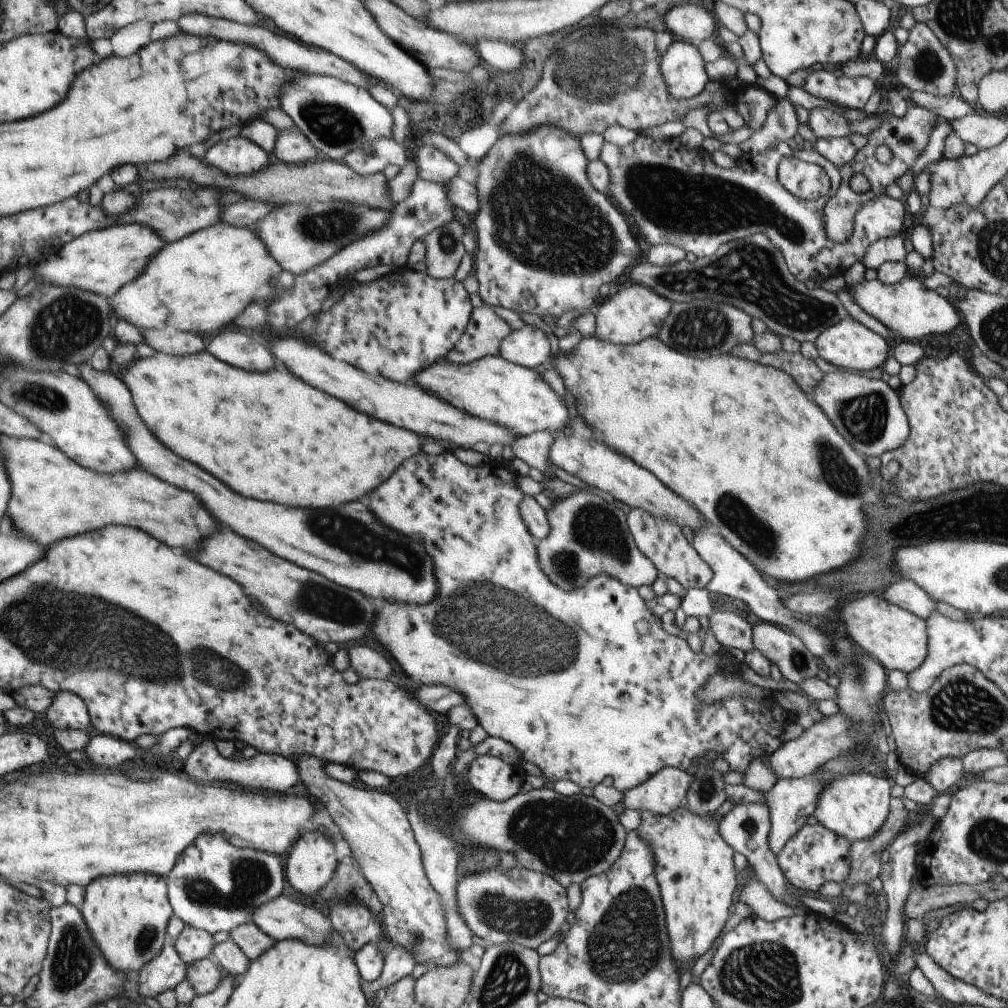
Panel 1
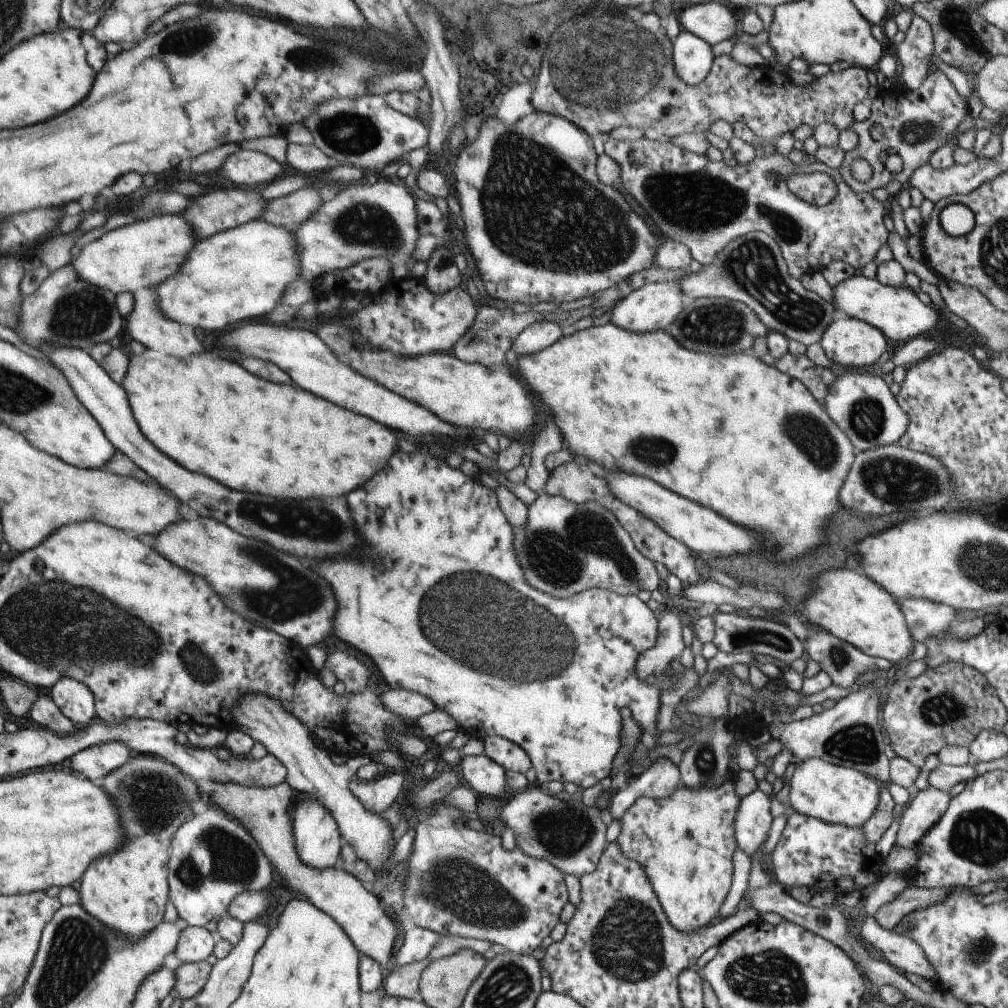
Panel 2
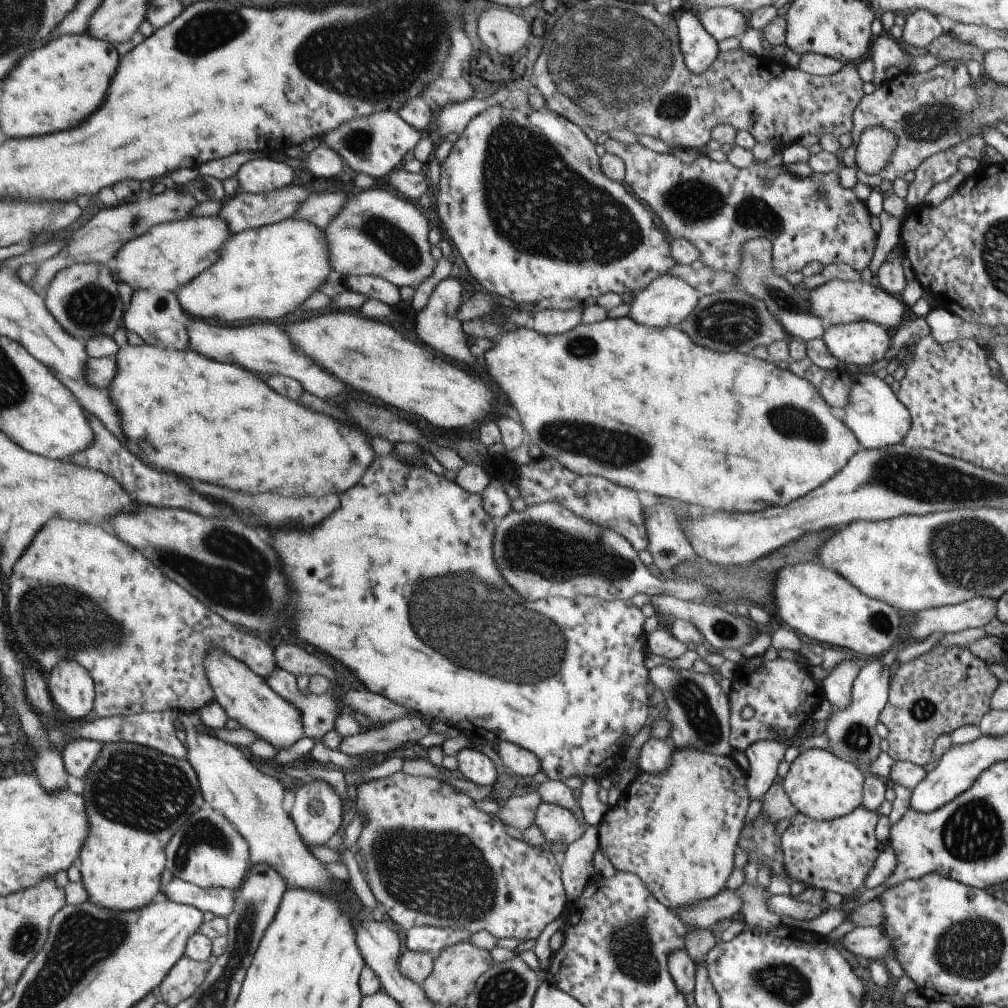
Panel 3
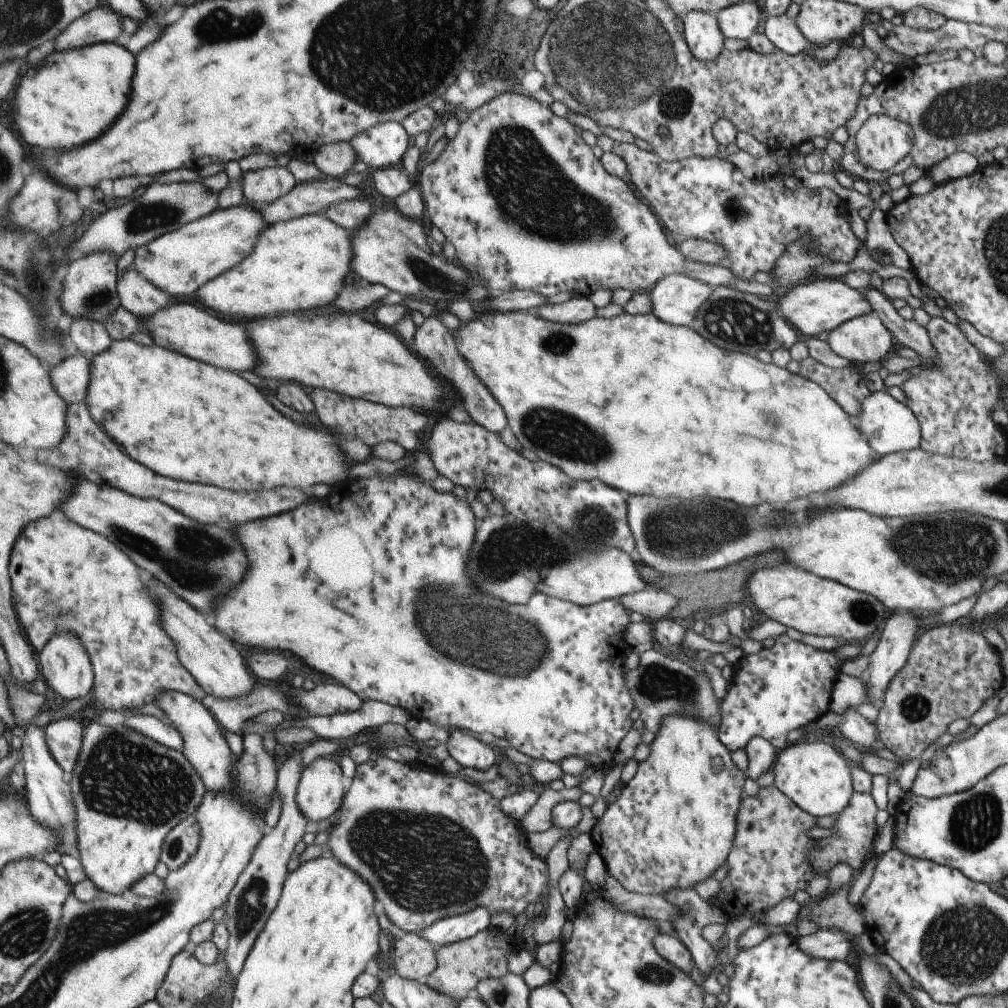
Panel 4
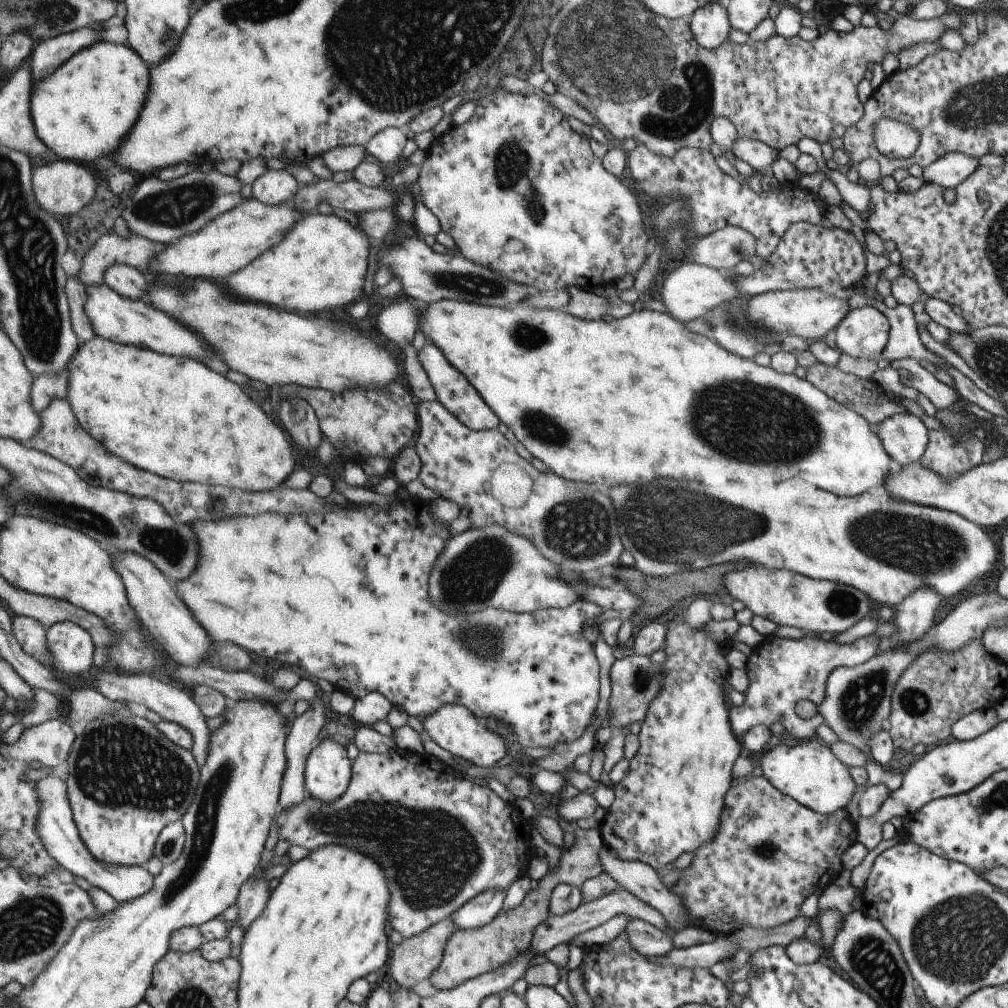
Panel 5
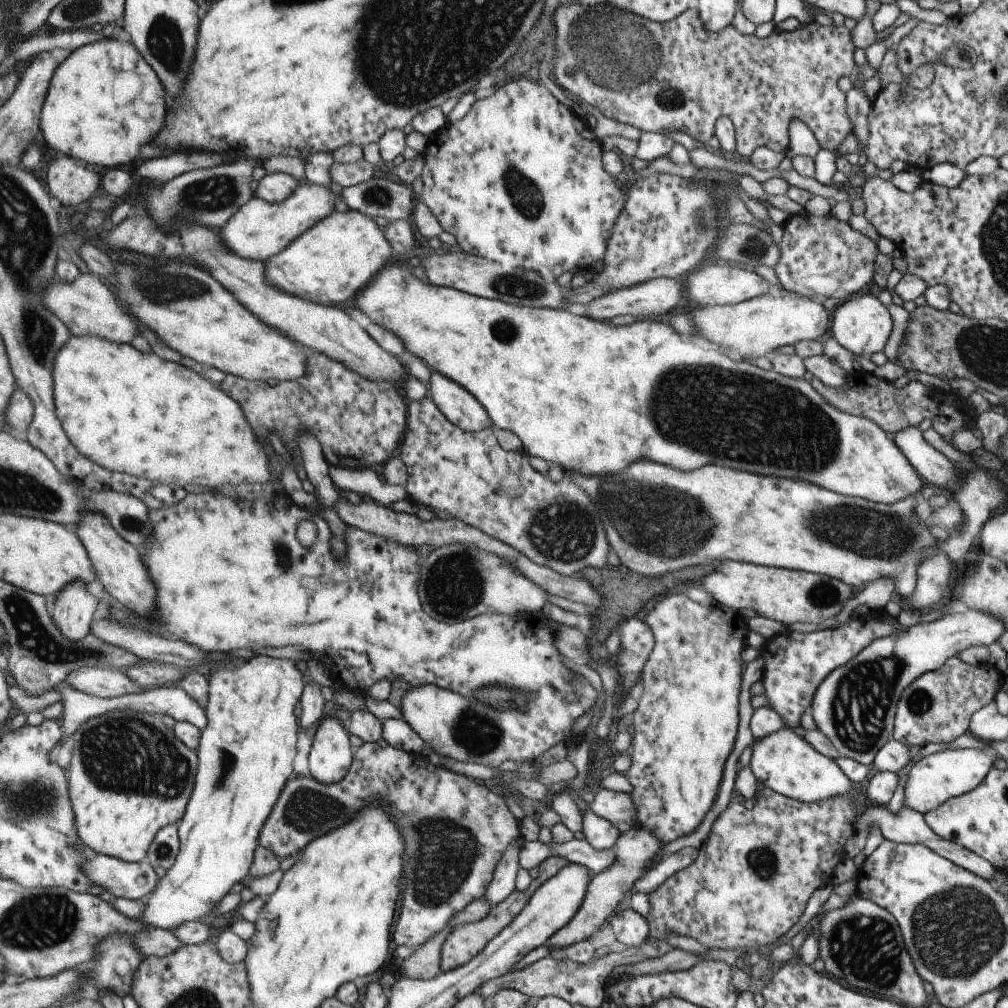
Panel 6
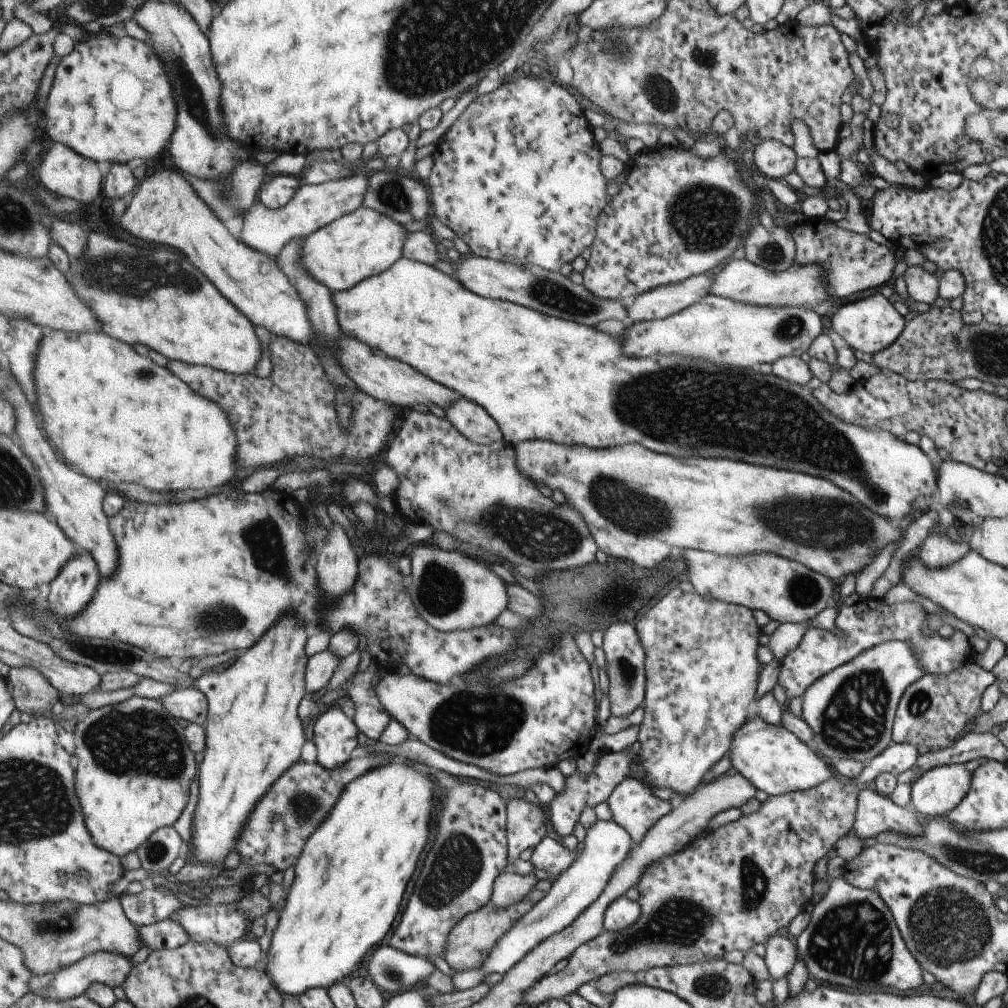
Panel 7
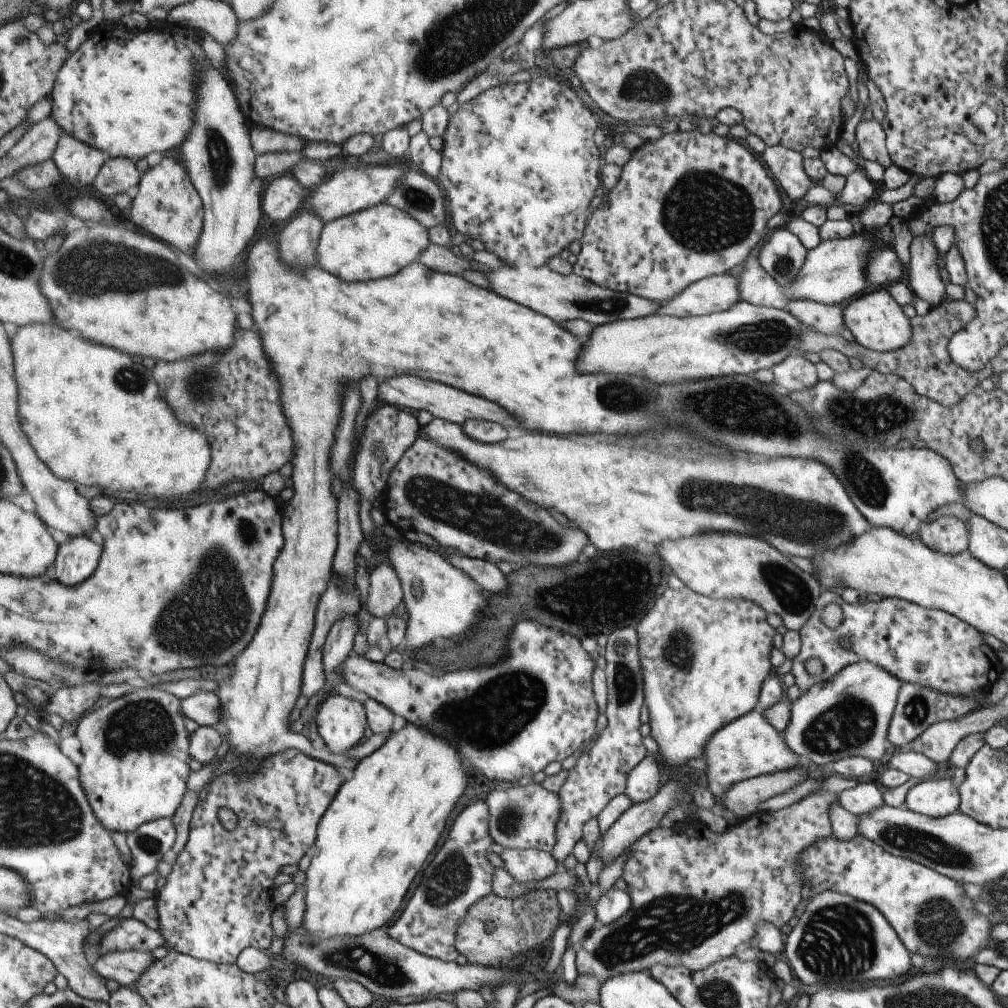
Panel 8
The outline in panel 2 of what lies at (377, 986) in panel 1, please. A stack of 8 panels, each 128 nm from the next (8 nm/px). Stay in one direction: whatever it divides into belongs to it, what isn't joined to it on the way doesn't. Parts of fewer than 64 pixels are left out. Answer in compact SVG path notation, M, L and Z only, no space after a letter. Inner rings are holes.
M408 924L403 932L403 940L395 952L396 966L406 965L422 958L427 958L432 946L440 939L440 935L415 925Z

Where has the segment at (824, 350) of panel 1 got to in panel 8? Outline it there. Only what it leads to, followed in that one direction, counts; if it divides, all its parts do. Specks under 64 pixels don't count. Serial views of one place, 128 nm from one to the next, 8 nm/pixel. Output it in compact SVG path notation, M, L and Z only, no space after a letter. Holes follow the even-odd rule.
M883 288L861 294L842 310L842 322L850 330L854 341L866 349L885 353L904 347L911 338L910 319L905 316L889 291Z

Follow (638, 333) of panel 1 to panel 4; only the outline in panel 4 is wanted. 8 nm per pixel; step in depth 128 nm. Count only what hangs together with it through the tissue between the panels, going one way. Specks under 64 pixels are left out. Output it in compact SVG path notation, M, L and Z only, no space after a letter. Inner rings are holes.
M684 274L662 276L650 288L650 311L663 322L690 327L713 288Z

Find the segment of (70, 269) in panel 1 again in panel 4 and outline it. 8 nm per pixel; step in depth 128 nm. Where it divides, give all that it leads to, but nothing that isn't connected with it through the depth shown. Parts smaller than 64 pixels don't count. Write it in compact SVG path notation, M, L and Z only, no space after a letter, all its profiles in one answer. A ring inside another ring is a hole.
M234 206L226 209L217 209L203 218L184 224L178 229L170 230L154 238L135 252L133 270L140 272L153 286L165 290L171 296L193 296L193 292L205 284L207 280L215 278L217 274L233 268L241 262L257 242L258 236L269 226L259 211L249 206Z

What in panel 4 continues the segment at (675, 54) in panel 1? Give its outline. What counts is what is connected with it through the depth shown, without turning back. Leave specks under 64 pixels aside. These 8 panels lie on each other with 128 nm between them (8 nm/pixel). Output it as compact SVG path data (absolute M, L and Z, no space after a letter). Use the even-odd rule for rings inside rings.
M691 11L681 19L683 36L692 56L703 62L715 58L722 49L724 38L715 15Z

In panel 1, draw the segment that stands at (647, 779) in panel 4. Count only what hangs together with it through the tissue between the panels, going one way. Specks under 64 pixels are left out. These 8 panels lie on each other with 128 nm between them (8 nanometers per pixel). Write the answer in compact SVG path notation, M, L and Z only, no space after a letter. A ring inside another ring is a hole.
M685 805L666 815L638 812L640 824L636 834L652 852L670 951L674 962L686 970L711 946L728 919L733 890L739 883L731 861L733 850L718 833L721 818L716 820L712 813L694 813Z

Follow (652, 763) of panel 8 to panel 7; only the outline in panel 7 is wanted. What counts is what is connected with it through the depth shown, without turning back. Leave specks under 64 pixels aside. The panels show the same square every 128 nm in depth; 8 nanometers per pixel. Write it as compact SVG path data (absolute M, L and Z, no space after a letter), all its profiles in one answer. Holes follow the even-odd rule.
M625 777L605 801L612 814L611 820L630 836L630 852L641 842L647 829L672 809L670 802L660 800L651 791L645 782Z

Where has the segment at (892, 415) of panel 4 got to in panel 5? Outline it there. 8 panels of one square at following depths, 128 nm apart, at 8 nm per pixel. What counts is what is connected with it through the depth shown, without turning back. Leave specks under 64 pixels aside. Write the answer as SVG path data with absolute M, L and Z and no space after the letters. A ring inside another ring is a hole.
M909 412L899 413L883 419L879 425L881 427L879 432L876 432L876 435L879 437L885 452L890 456L895 467L901 468L920 460L928 443L928 429L917 416Z

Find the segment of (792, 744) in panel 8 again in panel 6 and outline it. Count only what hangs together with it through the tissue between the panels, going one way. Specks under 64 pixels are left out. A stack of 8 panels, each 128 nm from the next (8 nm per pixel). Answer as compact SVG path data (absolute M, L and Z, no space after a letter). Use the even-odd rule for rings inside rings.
M954 607L953 614L938 620L895 630L890 635L873 640L845 664L834 668L817 686L809 709L816 729L833 744L839 756L868 766L885 741L892 736L892 724L900 694L918 676L941 668L948 658L969 646L988 646L1005 632L1002 623L992 615L967 608Z

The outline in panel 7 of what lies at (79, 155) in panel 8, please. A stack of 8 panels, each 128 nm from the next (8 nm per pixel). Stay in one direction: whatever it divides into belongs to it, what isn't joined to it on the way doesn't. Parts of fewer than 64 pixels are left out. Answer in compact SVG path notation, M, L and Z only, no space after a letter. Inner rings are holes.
M53 142L50 151L41 158L37 166L37 180L43 184L43 188L53 192L56 196L65 196L71 200L77 200L81 204L93 200L99 194L102 178L97 163L94 160L79 156L73 149L67 148L57 142Z

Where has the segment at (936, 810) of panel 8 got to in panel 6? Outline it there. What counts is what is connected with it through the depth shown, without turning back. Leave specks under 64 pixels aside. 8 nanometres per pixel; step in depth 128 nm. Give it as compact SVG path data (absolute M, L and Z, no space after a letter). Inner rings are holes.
M987 743L988 749L984 752L975 749L951 749L923 757L915 762L909 770L905 784L902 786L904 806L926 813L950 798L961 796L975 788L981 779L993 767L992 763L997 760L996 751Z

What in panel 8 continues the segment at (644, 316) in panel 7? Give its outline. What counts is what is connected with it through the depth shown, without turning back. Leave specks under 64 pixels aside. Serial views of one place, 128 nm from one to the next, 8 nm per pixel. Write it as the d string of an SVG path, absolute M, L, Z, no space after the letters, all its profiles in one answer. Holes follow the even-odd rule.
M733 272L711 275L710 277L705 277L697 282L692 282L691 285L685 287L678 295L675 295L668 301L659 303L660 308L658 309L658 312L654 314L686 317L692 315L708 315L709 313L725 311L729 307L732 307L736 302L743 301L740 300L737 282L738 278Z

